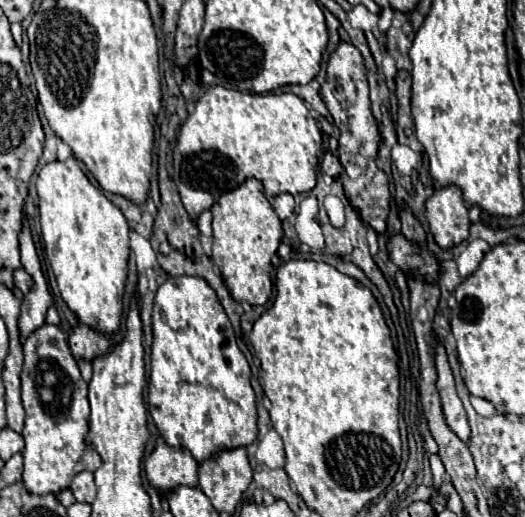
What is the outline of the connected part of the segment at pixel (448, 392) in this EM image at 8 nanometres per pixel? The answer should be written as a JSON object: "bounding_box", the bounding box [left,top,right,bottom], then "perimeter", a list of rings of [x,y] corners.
{"bounding_box":[436,345,470,443],"perimeter":[[[438,345],[436,349],[436,371],[438,371],[438,393],[440,393],[440,401],[442,401],[442,411],[446,417],[446,425],[464,441],[468,443],[470,439],[470,425],[466,419],[466,411],[462,407],[460,397],[456,395],[456,387],[454,387],[454,377],[446,359],[446,351],[442,345]]]}

